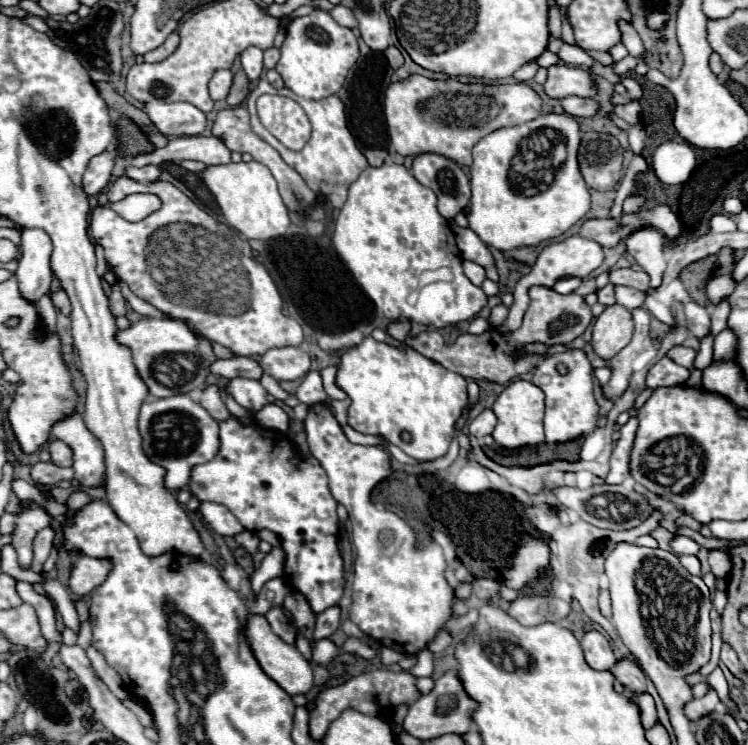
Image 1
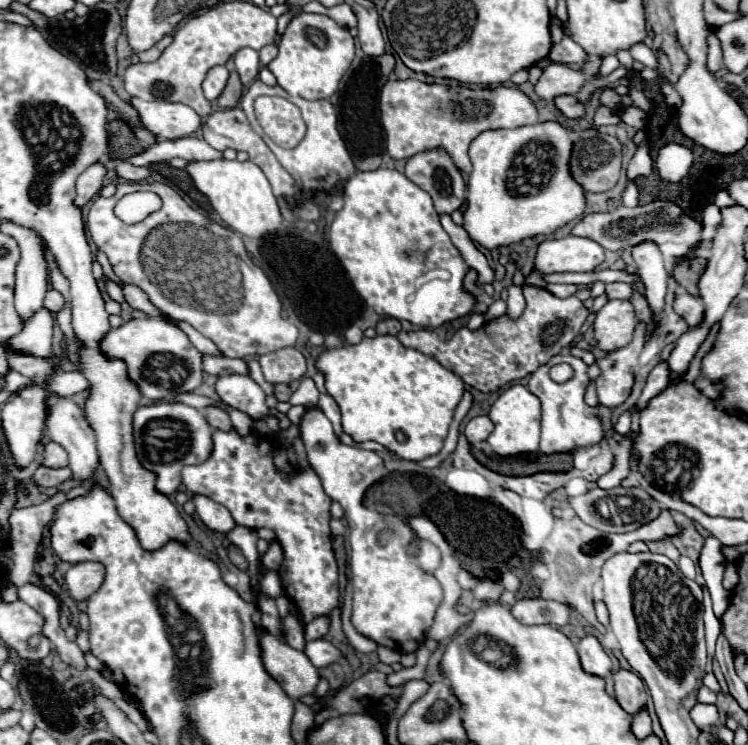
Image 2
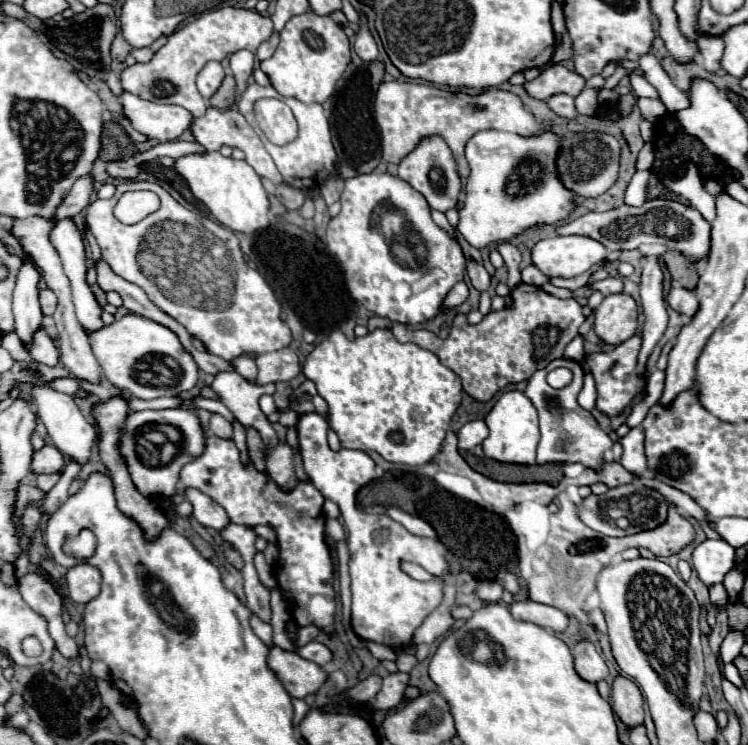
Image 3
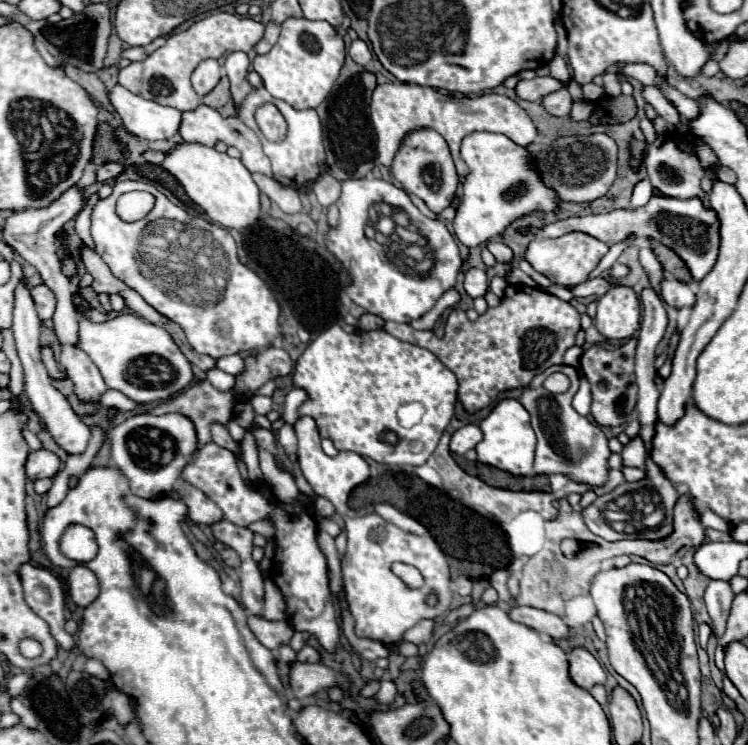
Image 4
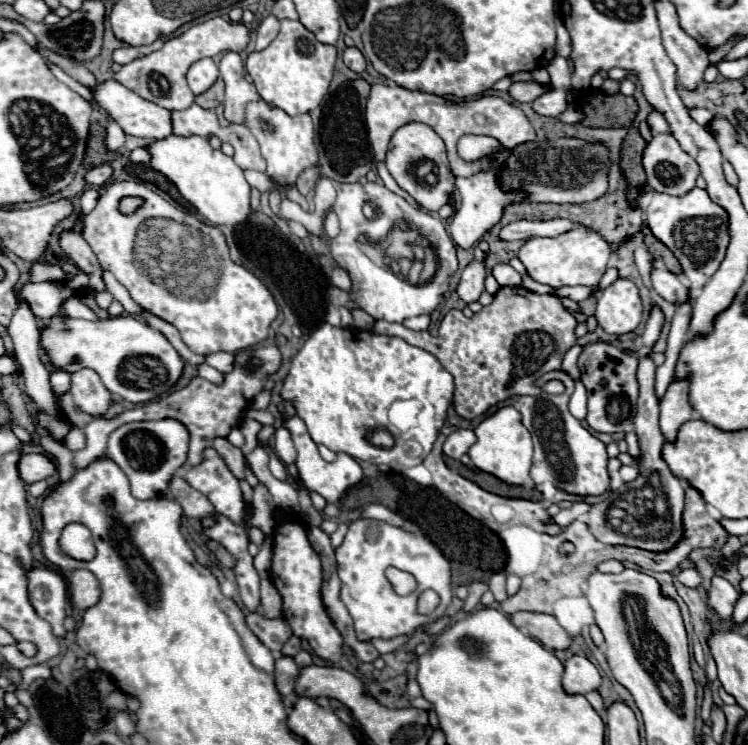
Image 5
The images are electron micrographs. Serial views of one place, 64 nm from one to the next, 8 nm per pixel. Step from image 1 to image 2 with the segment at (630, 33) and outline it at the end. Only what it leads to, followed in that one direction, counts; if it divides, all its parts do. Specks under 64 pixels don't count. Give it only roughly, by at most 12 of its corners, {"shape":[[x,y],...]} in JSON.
{"shape":[[646,44],[632,46],[638,62],[658,72],[658,58]]}

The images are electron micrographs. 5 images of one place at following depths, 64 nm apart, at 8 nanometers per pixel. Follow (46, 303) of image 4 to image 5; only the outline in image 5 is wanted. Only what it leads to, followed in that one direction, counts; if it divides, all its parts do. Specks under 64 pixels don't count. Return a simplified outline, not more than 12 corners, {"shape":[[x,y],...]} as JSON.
{"shape":[[26,282],[18,298],[46,320],[68,298],[66,286]]}

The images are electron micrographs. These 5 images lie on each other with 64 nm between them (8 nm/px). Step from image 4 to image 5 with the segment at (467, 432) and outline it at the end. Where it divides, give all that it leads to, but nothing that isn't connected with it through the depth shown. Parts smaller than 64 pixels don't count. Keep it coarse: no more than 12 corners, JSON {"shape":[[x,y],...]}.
{"shape":[[454,430],[442,444],[444,456],[458,460],[474,442],[472,430]]}

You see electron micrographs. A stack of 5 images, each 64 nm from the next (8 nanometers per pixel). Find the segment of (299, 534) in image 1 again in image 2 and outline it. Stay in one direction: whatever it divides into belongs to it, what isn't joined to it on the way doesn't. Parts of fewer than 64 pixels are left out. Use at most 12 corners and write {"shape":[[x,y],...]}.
{"shape":[[212,434],[182,484],[276,532],[304,624],[338,606],[330,498],[274,444]]}

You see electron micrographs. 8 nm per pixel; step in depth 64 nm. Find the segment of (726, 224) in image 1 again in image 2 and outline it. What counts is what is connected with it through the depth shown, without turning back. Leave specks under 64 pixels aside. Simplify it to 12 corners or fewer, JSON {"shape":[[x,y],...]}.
{"shape":[[714,202],[704,204],[702,220],[706,228],[720,224],[720,208]]}

